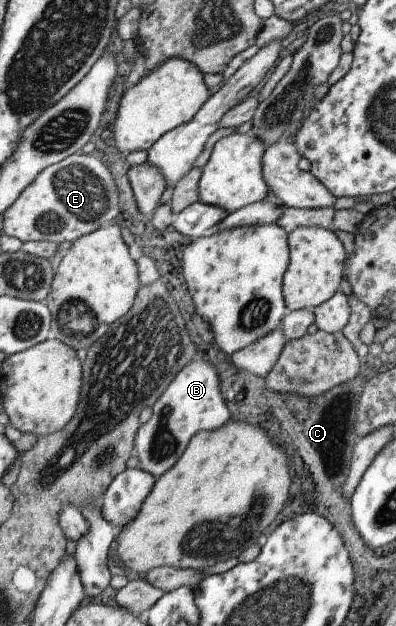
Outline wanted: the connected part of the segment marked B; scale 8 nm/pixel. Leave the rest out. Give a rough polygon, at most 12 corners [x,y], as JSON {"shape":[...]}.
{"shape":[[193,358],[134,436],[158,478],[229,421],[214,364]]}

